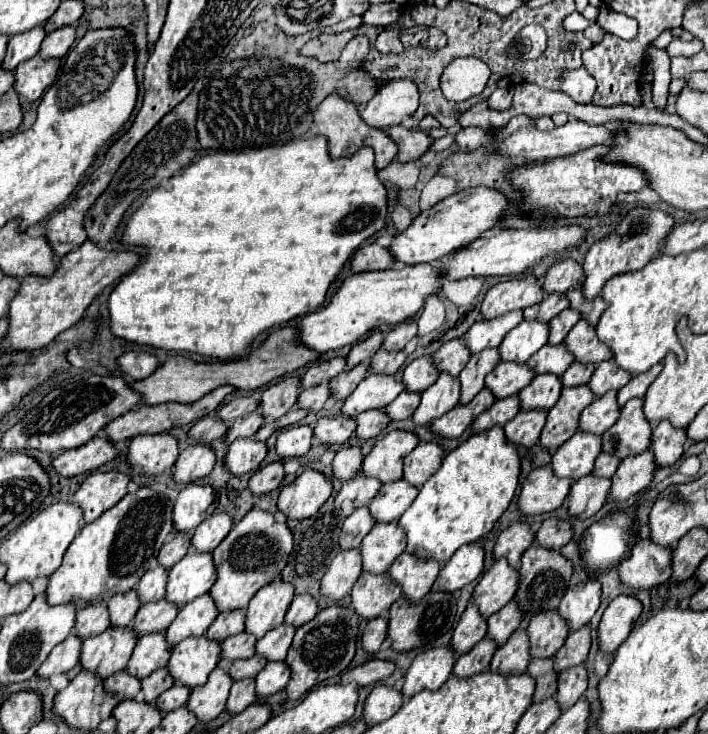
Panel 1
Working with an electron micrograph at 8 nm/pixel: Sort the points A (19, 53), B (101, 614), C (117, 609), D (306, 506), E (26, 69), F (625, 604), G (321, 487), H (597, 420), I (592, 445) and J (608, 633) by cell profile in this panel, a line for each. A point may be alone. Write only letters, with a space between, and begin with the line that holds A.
A
B
C
D G
E
F J
H
I

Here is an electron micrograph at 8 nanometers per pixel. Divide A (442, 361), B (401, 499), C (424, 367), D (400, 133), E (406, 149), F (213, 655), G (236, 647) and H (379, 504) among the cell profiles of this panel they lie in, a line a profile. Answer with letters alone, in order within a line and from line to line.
A
B H
C
D E
F
G

